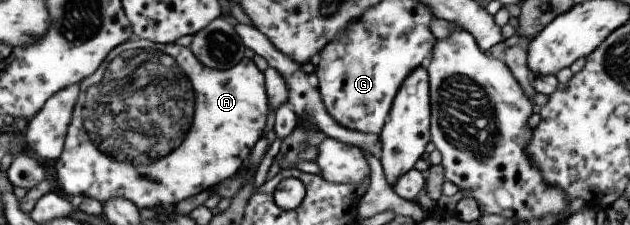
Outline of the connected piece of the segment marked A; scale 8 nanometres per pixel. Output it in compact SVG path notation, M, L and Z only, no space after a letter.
M132 36L130 40L113 48L94 74L78 83L80 94L72 113L72 122L68 127L64 141L64 150L56 161L55 174L59 183L59 192L67 197L82 197L98 200L101 205L114 199L124 199L131 202L137 209L155 209L157 207L173 208L187 198L201 192L213 190L221 182L236 175L243 161L250 155L256 143L264 136L268 115L268 99L265 89L264 72L261 72L251 59L243 58L236 66L228 70L216 70L204 66L185 48L176 43L167 45L153 43L146 39Z

